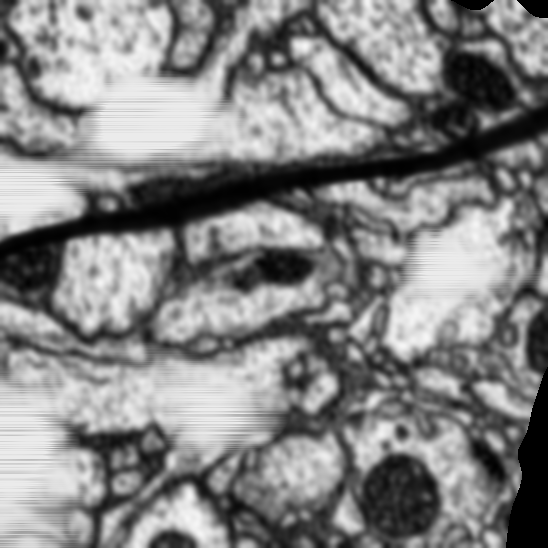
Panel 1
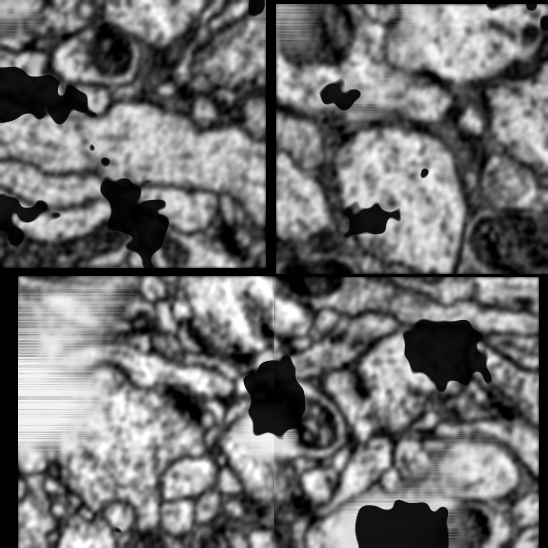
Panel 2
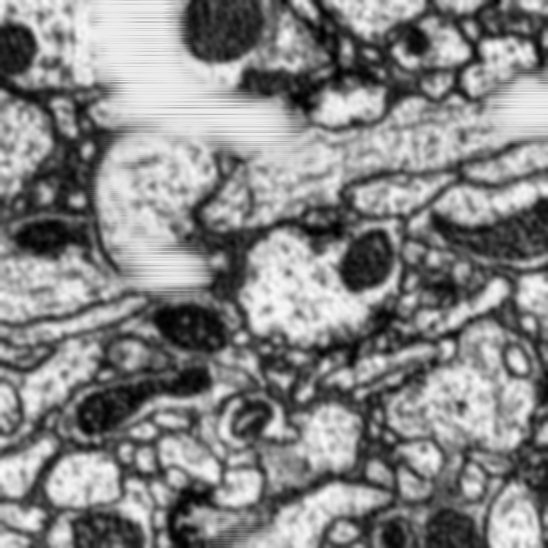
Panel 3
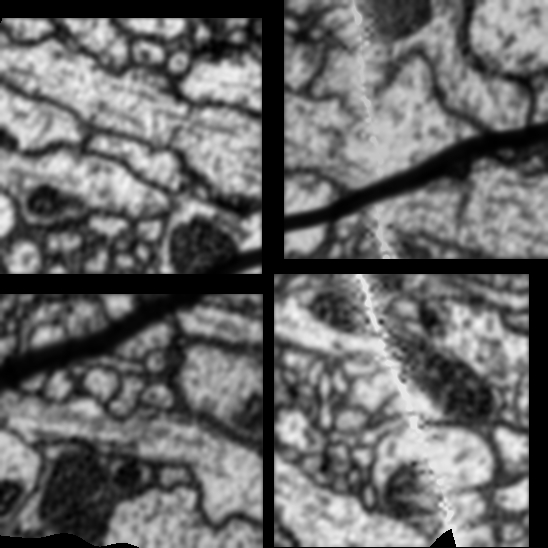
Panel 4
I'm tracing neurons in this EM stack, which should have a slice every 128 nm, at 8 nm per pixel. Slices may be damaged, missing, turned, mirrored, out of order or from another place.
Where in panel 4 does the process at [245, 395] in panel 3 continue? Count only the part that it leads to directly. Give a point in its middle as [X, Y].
[293, 359]

